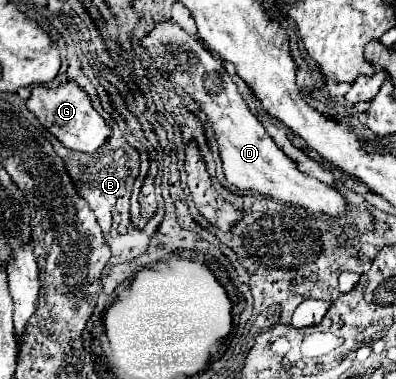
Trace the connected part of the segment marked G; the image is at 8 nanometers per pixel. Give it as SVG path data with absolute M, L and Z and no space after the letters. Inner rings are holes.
M73 80L59 84L57 88L35 86L31 90L31 98L27 100L27 108L39 118L39 122L51 130L51 134L61 140L67 148L79 152L95 152L111 134L111 128L103 120L103 116L93 108L89 94Z

